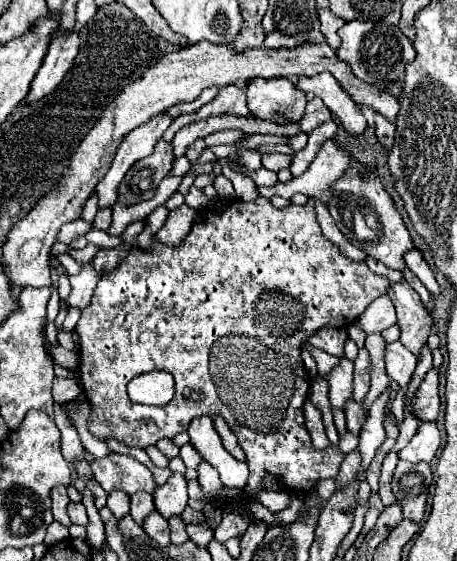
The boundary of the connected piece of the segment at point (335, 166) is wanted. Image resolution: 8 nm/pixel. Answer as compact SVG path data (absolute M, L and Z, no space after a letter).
M327 140L303 176L285 184L277 182L273 188L259 188L259 194L265 198L275 194L305 194L309 198L329 202L329 184L341 176L343 168L349 168L349 152L345 152L335 140Z

